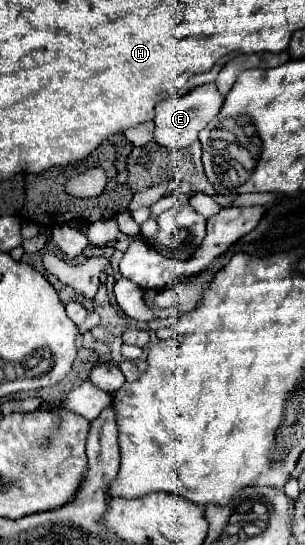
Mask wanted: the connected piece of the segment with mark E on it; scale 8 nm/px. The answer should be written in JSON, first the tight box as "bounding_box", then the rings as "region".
{"bounding_box":[155,83,223,149],"region":[[[209,83],[209,85],[201,85],[197,89],[193,89],[191,93],[179,97],[179,99],[163,99],[155,105],[155,141],[163,147],[175,147],[175,149],[181,149],[181,147],[187,147],[191,145],[199,131],[219,113],[221,105],[223,105],[223,95],[217,91],[215,83]]]}

